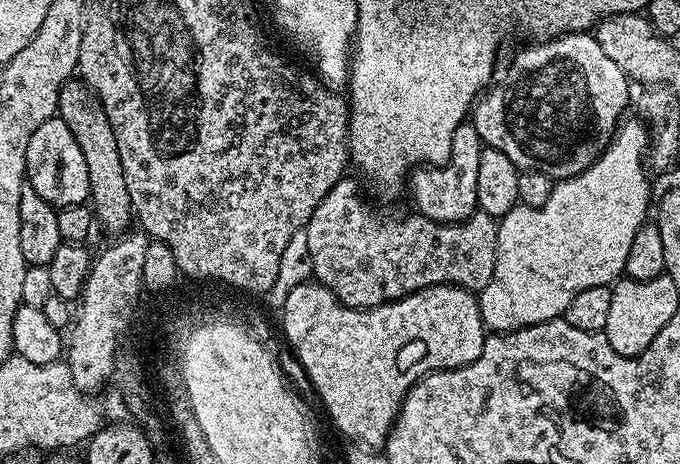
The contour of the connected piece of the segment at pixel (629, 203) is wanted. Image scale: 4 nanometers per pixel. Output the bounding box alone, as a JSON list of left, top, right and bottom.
[478,119,650,333]

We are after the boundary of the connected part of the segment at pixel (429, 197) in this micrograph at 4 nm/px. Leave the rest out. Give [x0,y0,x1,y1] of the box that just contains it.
[410,122,481,224]

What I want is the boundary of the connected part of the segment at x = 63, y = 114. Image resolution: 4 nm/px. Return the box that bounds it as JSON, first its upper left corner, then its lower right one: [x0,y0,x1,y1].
[56,78,134,234]

